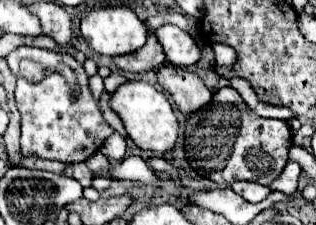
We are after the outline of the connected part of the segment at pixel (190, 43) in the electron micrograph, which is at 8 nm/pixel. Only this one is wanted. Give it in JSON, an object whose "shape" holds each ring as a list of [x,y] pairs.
{"shape":[[[165,24],[165,26],[157,28],[155,34],[165,50],[167,62],[187,68],[187,66],[193,66],[201,60],[201,50],[199,50],[197,42],[181,28],[177,28],[173,24]]]}

